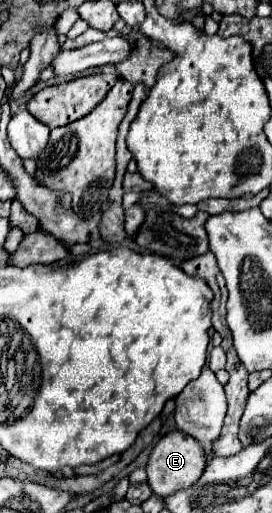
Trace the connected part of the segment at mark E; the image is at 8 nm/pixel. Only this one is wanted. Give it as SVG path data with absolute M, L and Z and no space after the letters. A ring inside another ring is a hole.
M178 430L168 432L166 436L162 436L156 442L156 446L154 446L152 454L150 454L150 460L146 464L148 484L150 484L152 492L156 496L170 496L170 494L174 494L178 490L190 488L206 468L206 454L200 448L202 446L196 440L192 440L192 436L188 436L184 432L178 432Z

